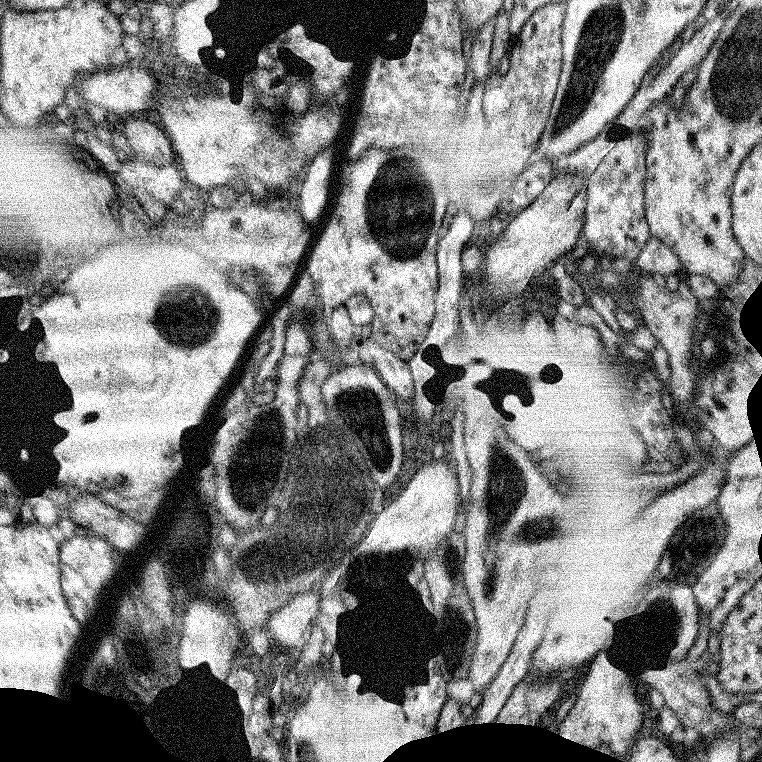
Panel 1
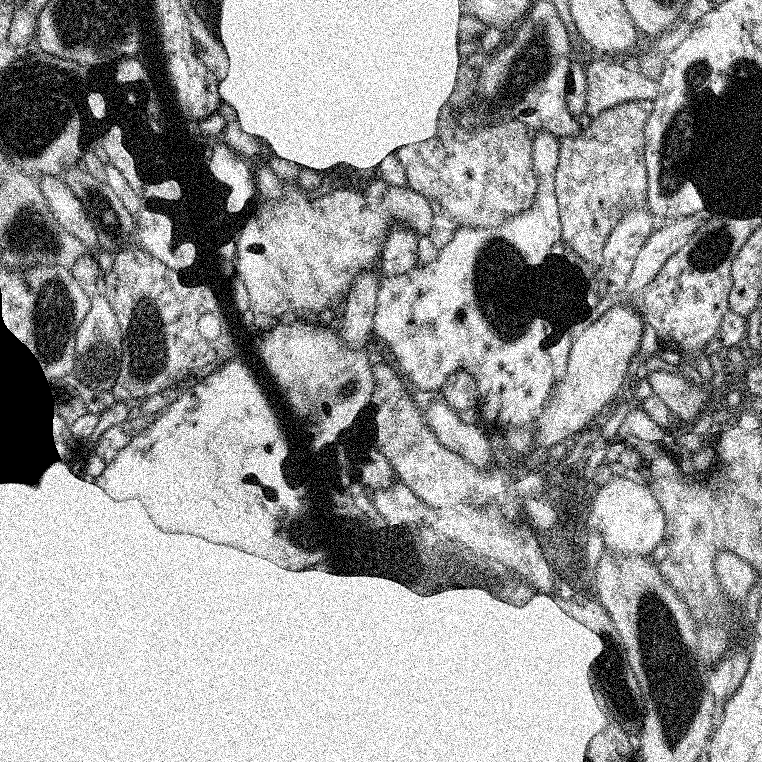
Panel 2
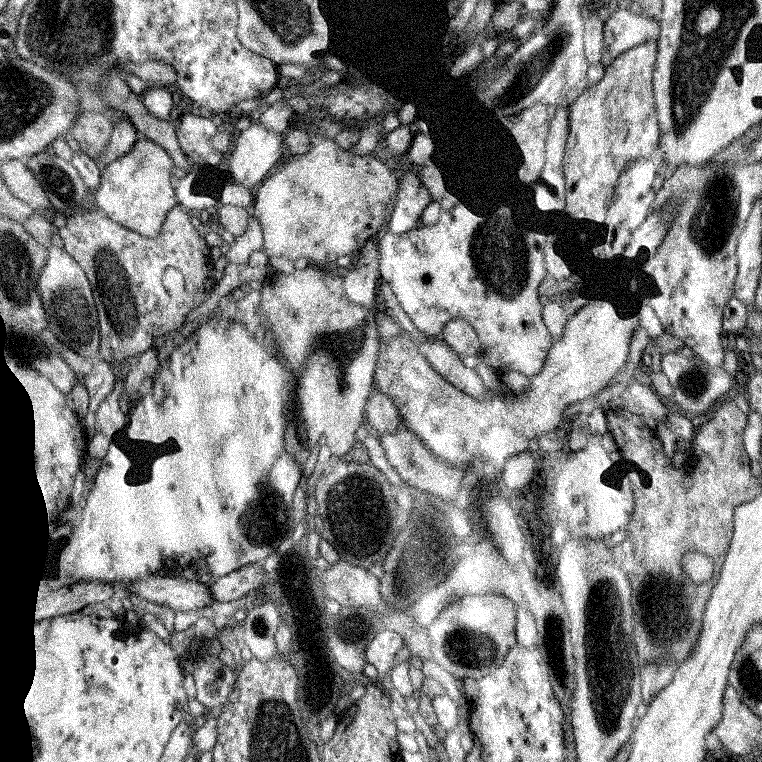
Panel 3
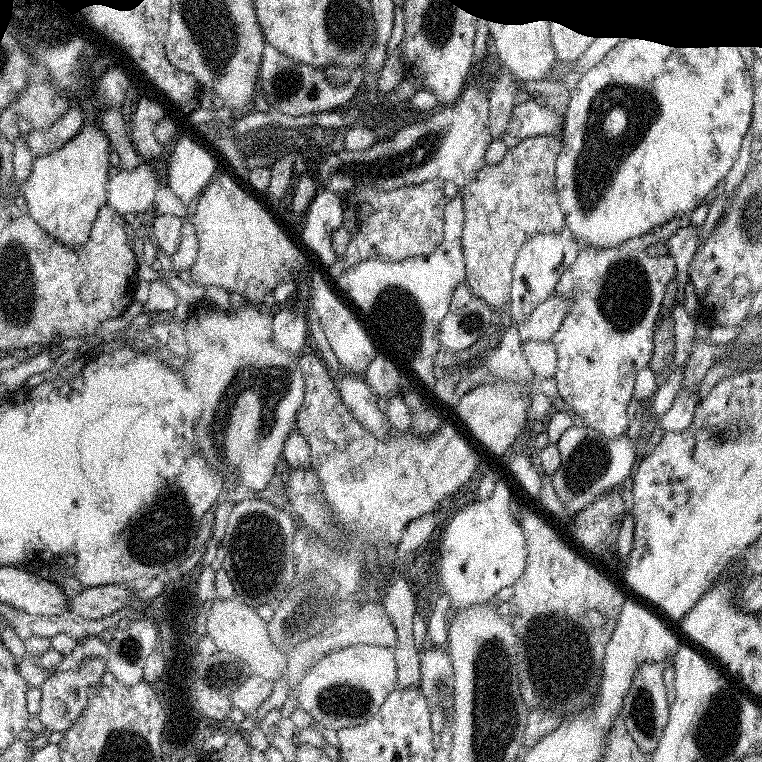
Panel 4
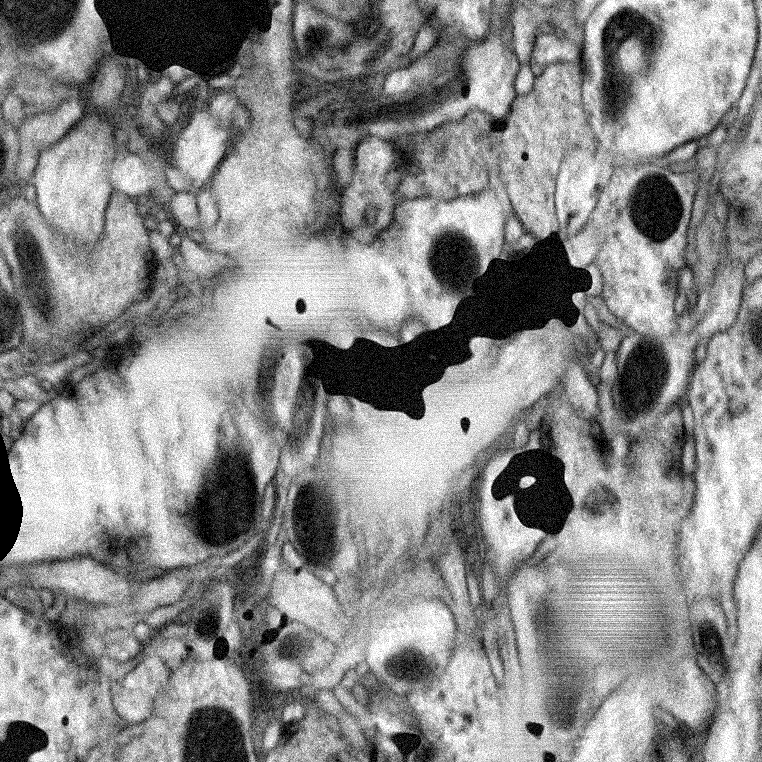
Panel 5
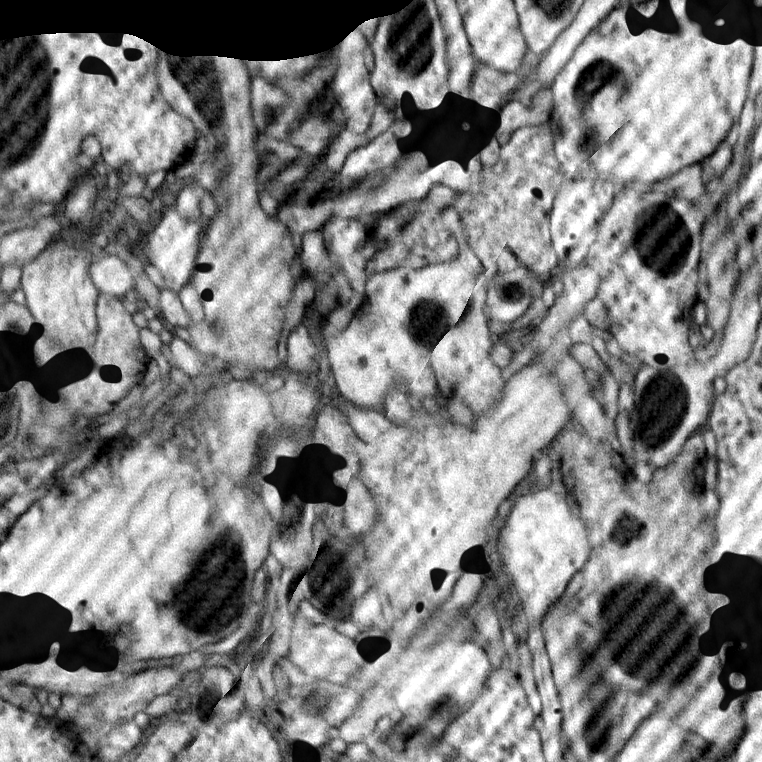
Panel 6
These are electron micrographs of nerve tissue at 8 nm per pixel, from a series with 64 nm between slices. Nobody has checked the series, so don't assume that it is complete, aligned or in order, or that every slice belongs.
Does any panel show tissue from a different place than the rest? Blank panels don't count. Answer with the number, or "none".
none

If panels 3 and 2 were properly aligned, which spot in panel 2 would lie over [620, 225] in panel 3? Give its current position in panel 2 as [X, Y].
[617, 253]

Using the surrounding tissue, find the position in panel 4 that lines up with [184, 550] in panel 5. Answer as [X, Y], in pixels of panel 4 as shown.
[111, 568]

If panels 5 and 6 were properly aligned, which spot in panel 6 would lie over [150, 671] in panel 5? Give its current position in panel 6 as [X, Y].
[155, 759]

